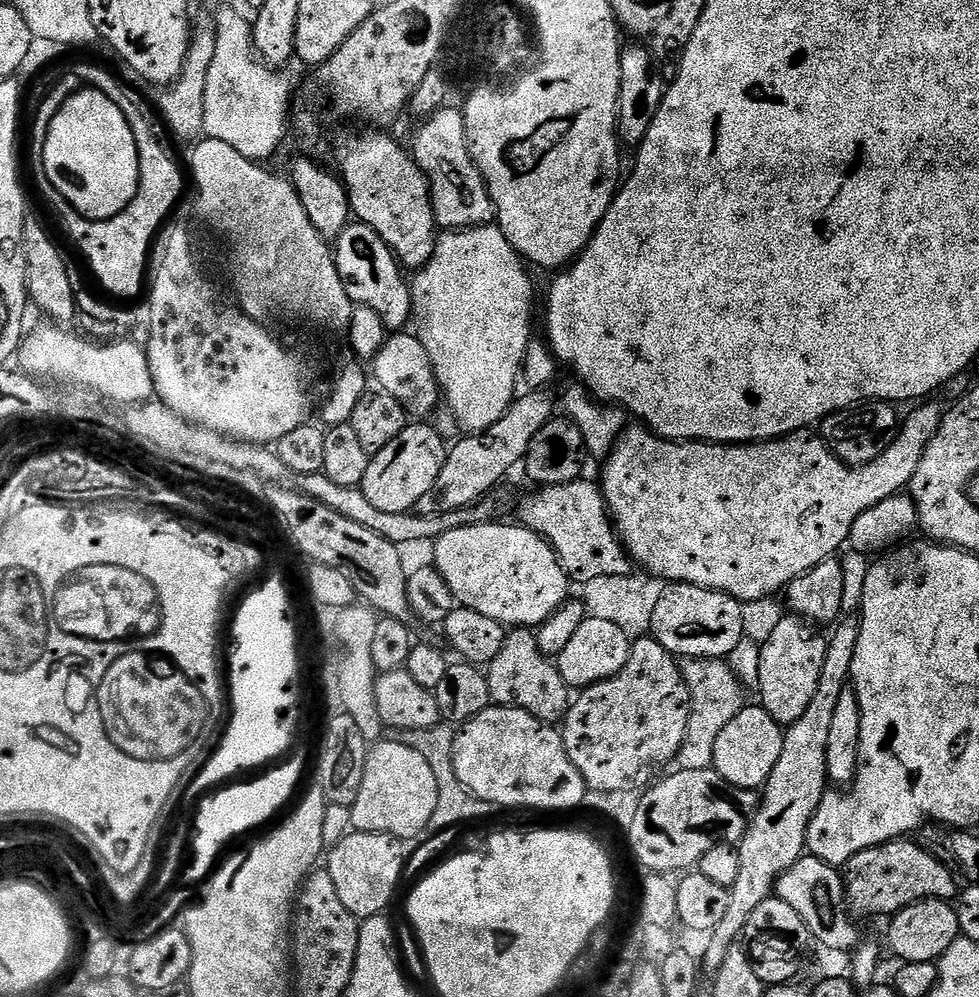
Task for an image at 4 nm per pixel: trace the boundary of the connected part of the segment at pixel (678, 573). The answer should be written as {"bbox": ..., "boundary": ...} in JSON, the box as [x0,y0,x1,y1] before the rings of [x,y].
{"bbox":[602,402,946,602],"boundary":[[[920,402],[915,405],[916,408],[908,416],[908,421],[903,421],[902,427],[897,431],[894,442],[888,447],[885,452],[878,458],[874,458],[874,462],[869,464],[861,464],[859,466],[853,466],[850,464],[844,464],[839,460],[836,455],[830,451],[827,444],[824,443],[823,439],[819,435],[813,434],[811,431],[805,430],[803,432],[793,432],[791,436],[785,436],[778,440],[762,440],[759,442],[753,442],[750,444],[709,444],[707,442],[677,442],[674,440],[665,440],[662,436],[657,436],[655,432],[649,430],[644,426],[636,426],[640,428],[632,428],[632,426],[625,427],[624,432],[621,434],[619,440],[612,448],[612,452],[608,455],[608,459],[603,461],[602,468],[604,468],[604,480],[602,479],[602,491],[604,493],[604,502],[608,506],[609,513],[614,521],[614,527],[619,535],[620,543],[624,545],[625,550],[628,551],[628,555],[632,557],[633,561],[637,565],[640,564],[645,573],[649,576],[654,576],[665,582],[675,582],[678,584],[693,584],[694,586],[702,586],[703,588],[709,588],[715,592],[724,592],[727,596],[733,596],[735,600],[741,602],[755,602],[758,600],[766,599],[768,597],[775,597],[780,592],[783,593],[787,589],[788,585],[792,581],[799,578],[802,574],[806,574],[814,566],[818,566],[824,560],[833,559],[837,555],[836,551],[840,547],[847,545],[851,538],[851,527],[854,526],[855,519],[858,518],[866,510],[870,510],[871,507],[876,506],[884,499],[890,499],[891,496],[899,496],[911,485],[914,474],[918,470],[918,462],[922,462],[922,454],[926,454],[926,446],[934,438],[934,434],[938,430],[938,426],[944,420],[944,413],[946,411],[945,405],[940,404],[928,404],[932,402]]]}

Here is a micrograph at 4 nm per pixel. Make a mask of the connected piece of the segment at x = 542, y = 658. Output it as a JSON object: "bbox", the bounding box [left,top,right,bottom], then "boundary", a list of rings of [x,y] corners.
{"bbox":[486,628,573,725],"boundary":[[[512,628],[504,637],[498,658],[486,665],[486,675],[493,705],[526,710],[544,724],[559,725],[572,707],[573,697],[568,683],[556,669],[553,657],[542,654],[533,629]]]}

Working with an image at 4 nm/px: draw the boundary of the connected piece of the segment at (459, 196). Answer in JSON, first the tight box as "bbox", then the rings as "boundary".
{"bbox":[410,107,492,230],"boundary":[[[441,107],[421,123],[424,125],[417,130],[416,137],[410,143],[410,151],[428,177],[428,187],[432,189],[432,209],[441,229],[459,230],[492,224],[492,199],[468,149],[464,113],[459,107],[450,107]]]}

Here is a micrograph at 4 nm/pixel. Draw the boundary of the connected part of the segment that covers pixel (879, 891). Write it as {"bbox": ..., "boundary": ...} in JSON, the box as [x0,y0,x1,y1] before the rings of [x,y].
{"bbox":[843,838,958,918],"boundary":[[[912,838],[887,840],[885,844],[854,854],[854,858],[843,865],[847,903],[853,913],[869,912],[872,916],[891,918],[919,900],[951,901],[958,892],[957,877],[953,869],[945,864],[934,853],[919,848]]]}

